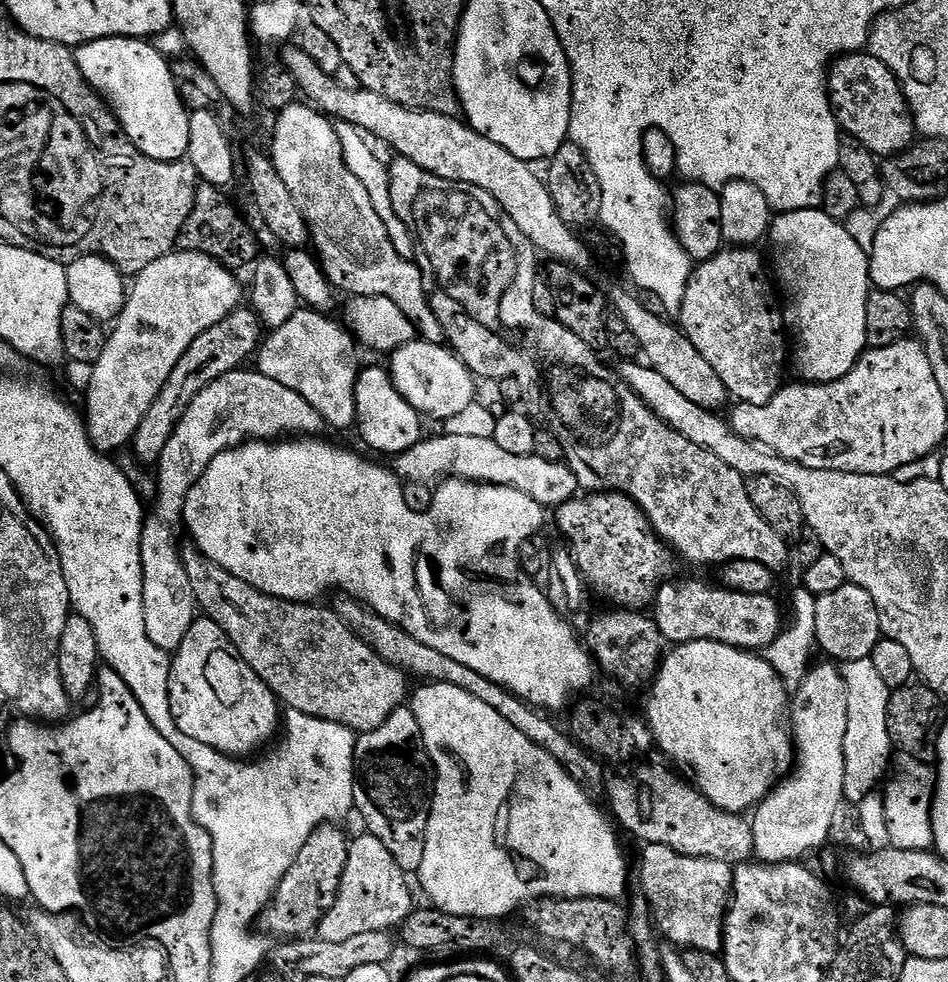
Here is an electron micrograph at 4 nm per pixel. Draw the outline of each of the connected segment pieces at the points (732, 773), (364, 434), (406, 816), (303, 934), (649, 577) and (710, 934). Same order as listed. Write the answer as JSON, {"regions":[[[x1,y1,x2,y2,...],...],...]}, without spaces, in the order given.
{"regions":[[[690,641,688,644,677,643,676,649,669,651,660,662,660,670,651,681,648,692,648,705,644,712,648,715,648,728,656,739,656,744,677,764,675,767,689,768,691,783,700,791,703,796,714,806,718,806,727,812,747,813,755,809,768,796,768,793,780,783,781,779,788,775,794,767,794,737,792,735,792,721,790,719,790,693,784,687,784,680,780,676,777,665,770,661,763,660,763,655,755,651,742,648,735,648,730,645,723,645,716,641]],[[361,369,355,384,356,430,359,430,363,442,376,452,397,456,413,448,425,435,422,417,413,410,393,385,391,375,384,369]],[[401,706,394,710,394,714,390,714,390,718,386,718,386,722,382,722,382,726,378,726,374,730,363,733,356,742,356,781,354,782,354,808,364,819,367,835,378,838,378,842,382,842,382,846,386,846,386,850,390,850,390,854,394,854,394,862,398,862,398,866,405,874,419,873,422,866,422,854,426,854,426,830,428,829,428,819,430,818,430,810,432,809,432,794,434,791,434,769,432,759,424,745,422,738,422,726,418,726,418,718,414,718,411,707]],[[336,822,320,824,314,834,306,838,306,846,298,850,298,858,294,858,290,870,272,895,271,905,260,913,258,928,261,933,269,937,308,938,319,929,322,918,338,898,340,879,346,870,350,836,340,827]],[[620,492,580,494,555,509,554,516,560,527,559,535,572,536,568,544,576,544,576,552,572,556,580,556,580,561,575,565,581,577,590,585,591,591,593,588,598,595,605,596,609,605,633,610,647,609,656,599,656,592,671,577,668,575,672,572,673,553,657,536,648,515,632,501,632,497,623,496]],[[657,844,647,845,643,850,644,858,640,862,640,878,644,886,642,894,652,908,659,935,681,950,719,953,724,946,724,918,732,899,733,865,706,858,690,858]]]}

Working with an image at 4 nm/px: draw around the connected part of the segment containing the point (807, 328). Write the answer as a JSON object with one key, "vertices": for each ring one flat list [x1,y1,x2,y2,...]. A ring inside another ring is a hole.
{"vertices":[[820,208,779,213,772,222,772,227,770,229,770,241,771,240,772,260,776,263,776,272,774,268,774,276,778,284,778,279,780,279,780,284,784,287,784,296,782,292,784,327,787,335,790,337,790,360,793,365,796,363,796,372,800,375,797,377,799,377,801,381,809,384,825,384,826,382,840,380,846,374,850,374,850,370,858,363,861,356,864,355,868,348,868,339,866,338,866,302,868,301,868,293,870,291,870,281,868,279,868,270,870,267,869,253,864,252,862,246,858,246,858,242,854,242,854,238,850,238,850,234,846,234,846,230,841,221,830,218,830,214,826,214]]}

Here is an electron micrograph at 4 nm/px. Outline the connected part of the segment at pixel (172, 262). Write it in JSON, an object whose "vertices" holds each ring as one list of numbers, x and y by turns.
{"vertices":[[173,250,168,255,158,258,158,262,150,262,146,270,135,273,133,282,126,292,124,309,114,321,106,350,102,350,102,358,92,366,94,378,90,378,90,386,83,397,82,419,88,429,88,437,97,452,114,454,118,448,127,449,132,436,138,430,138,422,142,422,146,410,150,410,150,402,158,398,158,390,170,378,170,370,178,366,178,358,190,350,190,342,198,338,214,322,222,322,226,314,241,307,240,284,229,269,225,268,214,257,206,253,183,252]]}

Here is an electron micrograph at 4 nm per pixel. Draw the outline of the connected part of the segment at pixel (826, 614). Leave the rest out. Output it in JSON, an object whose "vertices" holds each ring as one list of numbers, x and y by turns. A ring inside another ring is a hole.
{"vertices":[[846,583,842,590,822,594,816,597,816,600,815,629,819,651,824,651,829,661,839,662,841,665,871,657,874,646,878,646,882,638,874,598,870,598,870,594,862,590,862,586]]}

